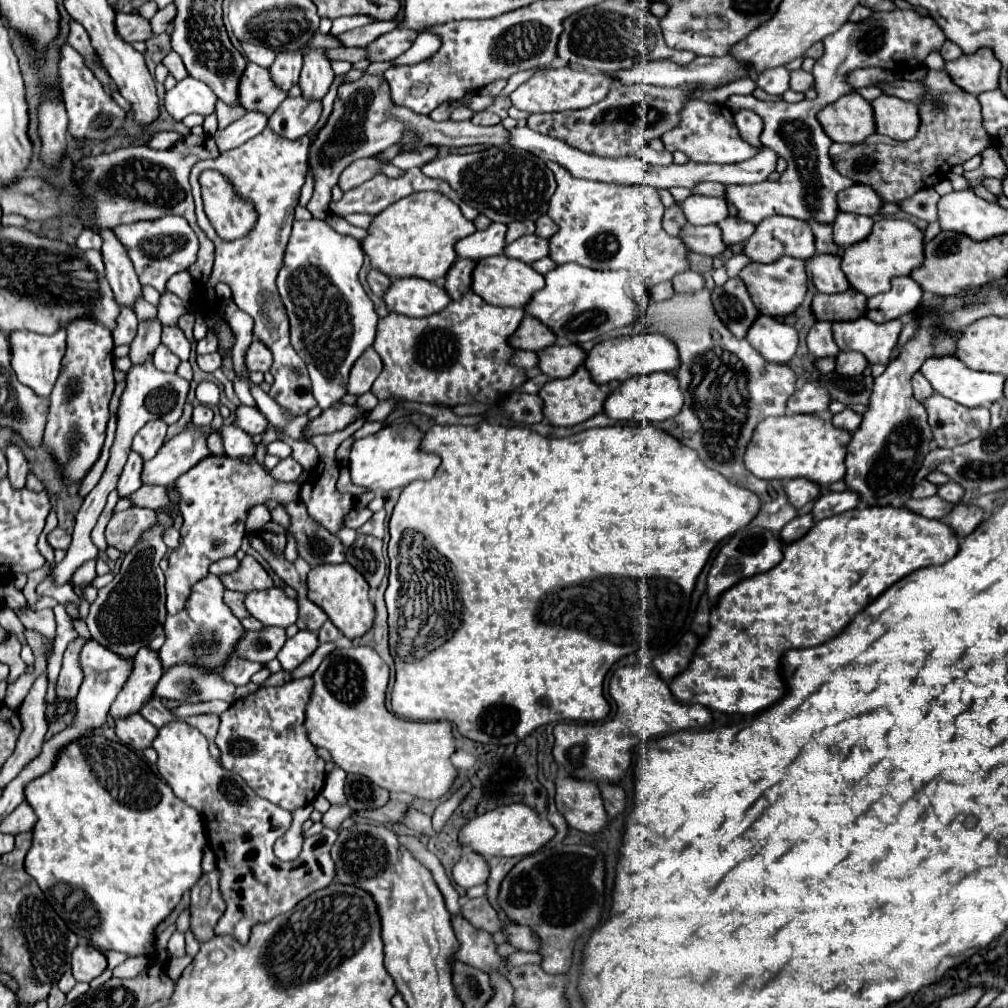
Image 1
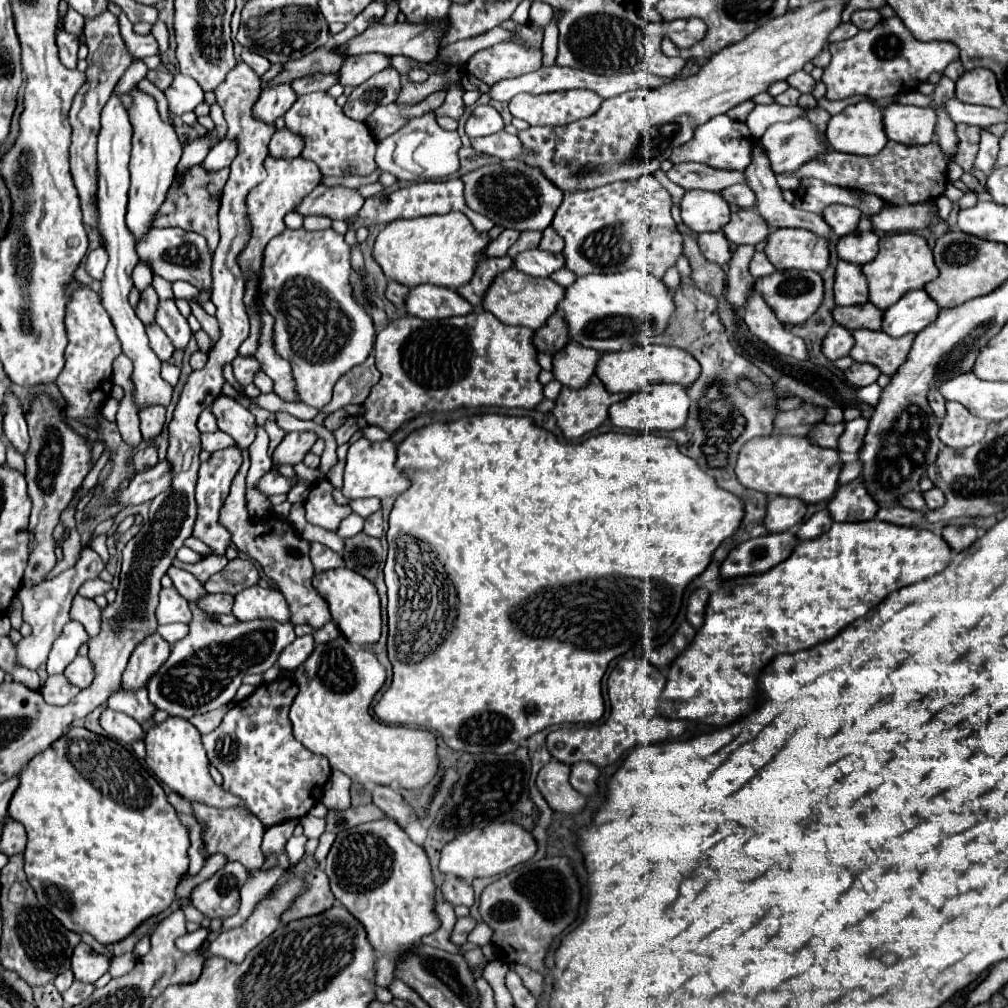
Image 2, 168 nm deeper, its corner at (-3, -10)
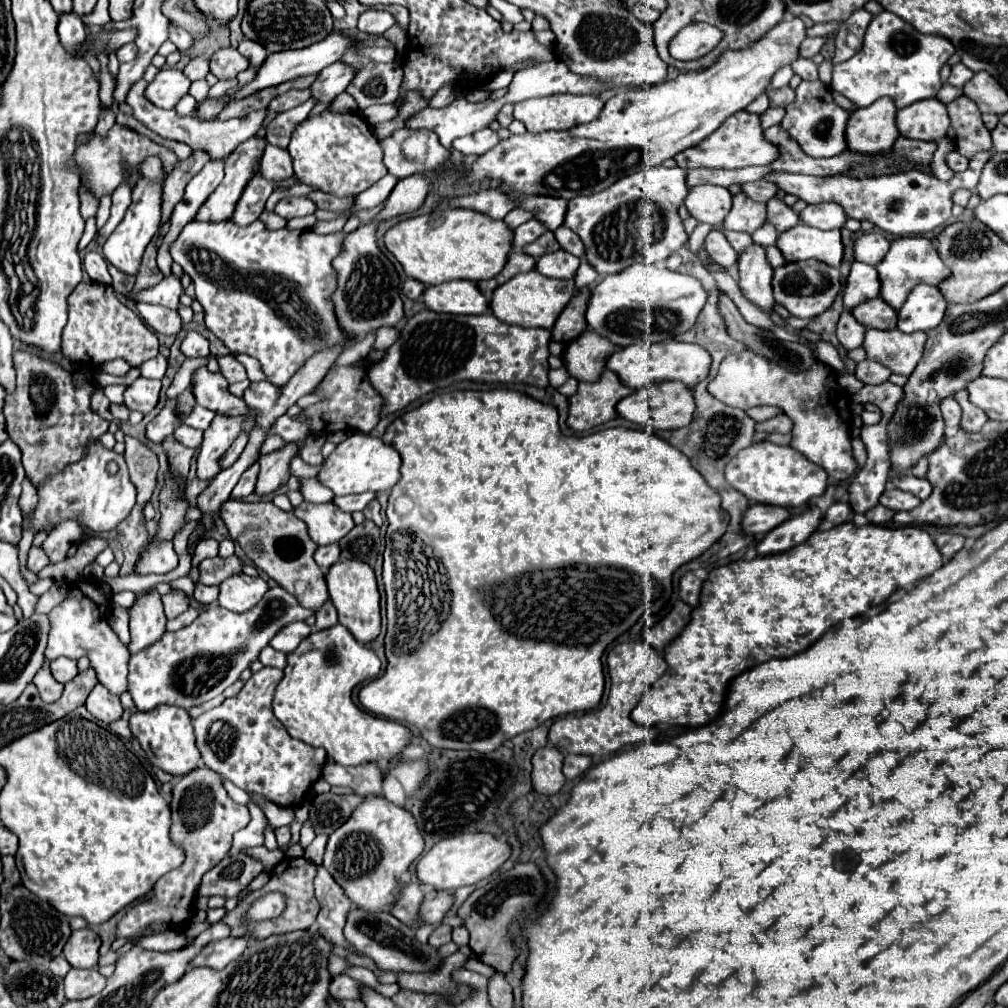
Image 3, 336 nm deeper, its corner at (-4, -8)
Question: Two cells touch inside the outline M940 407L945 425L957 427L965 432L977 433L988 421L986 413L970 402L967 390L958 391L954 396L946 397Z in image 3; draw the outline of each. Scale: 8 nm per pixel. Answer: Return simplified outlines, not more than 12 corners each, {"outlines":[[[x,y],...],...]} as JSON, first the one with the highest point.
{"outlines":[[[967,390],[956,398],[962,409],[959,429],[977,433],[988,421],[986,413],[970,402]],[[946,397],[940,407],[945,425],[959,428],[962,409],[956,398]]]}

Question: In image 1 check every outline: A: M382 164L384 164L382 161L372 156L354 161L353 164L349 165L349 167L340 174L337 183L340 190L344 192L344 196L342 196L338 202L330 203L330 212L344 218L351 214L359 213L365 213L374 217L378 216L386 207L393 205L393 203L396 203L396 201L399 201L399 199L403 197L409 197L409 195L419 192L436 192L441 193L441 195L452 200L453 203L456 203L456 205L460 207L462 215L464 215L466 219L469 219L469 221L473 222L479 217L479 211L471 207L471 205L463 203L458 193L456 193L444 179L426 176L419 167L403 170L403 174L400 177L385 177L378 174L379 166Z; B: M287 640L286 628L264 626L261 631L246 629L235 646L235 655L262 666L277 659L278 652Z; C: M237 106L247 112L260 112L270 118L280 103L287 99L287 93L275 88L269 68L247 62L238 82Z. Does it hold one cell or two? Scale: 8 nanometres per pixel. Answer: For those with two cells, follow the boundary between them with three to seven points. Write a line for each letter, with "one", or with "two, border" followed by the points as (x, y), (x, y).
A: two, border (377, 174), (349, 191), (344, 192)
B: one
C: one

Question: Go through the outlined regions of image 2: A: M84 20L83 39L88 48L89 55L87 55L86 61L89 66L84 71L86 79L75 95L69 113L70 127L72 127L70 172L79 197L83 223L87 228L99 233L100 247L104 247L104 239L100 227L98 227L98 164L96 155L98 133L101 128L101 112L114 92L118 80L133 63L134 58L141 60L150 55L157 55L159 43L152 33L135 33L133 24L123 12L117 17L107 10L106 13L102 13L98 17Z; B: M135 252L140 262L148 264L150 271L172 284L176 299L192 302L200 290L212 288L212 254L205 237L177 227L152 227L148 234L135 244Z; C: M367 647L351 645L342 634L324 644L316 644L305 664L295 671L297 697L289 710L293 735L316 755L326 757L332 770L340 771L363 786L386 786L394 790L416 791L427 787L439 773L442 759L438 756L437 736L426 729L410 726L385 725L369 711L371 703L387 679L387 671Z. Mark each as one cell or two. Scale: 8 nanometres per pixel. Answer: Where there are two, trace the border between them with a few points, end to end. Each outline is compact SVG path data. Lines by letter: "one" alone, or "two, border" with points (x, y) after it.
A: two, border (118, 17), (116, 19), (118, 21), (118, 32), (129, 52), (134, 57)
B: two, border (171, 283), (178, 279), (186, 280), (199, 290)
C: one

